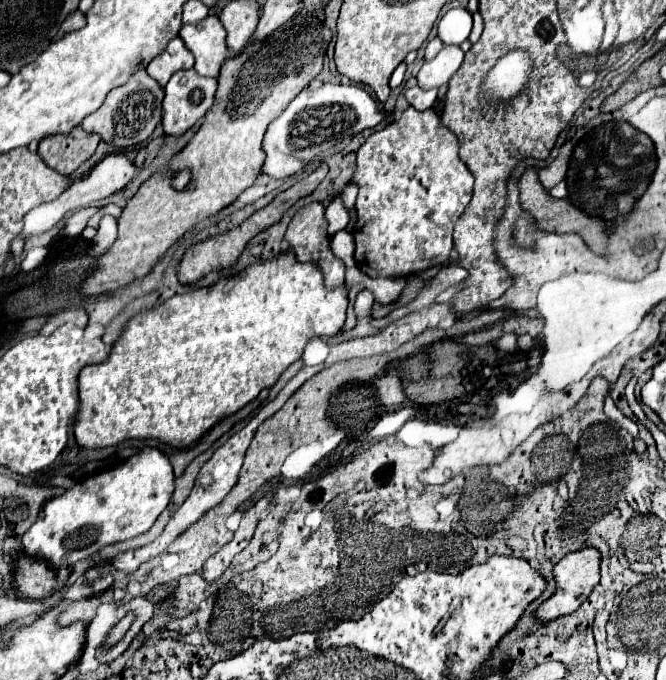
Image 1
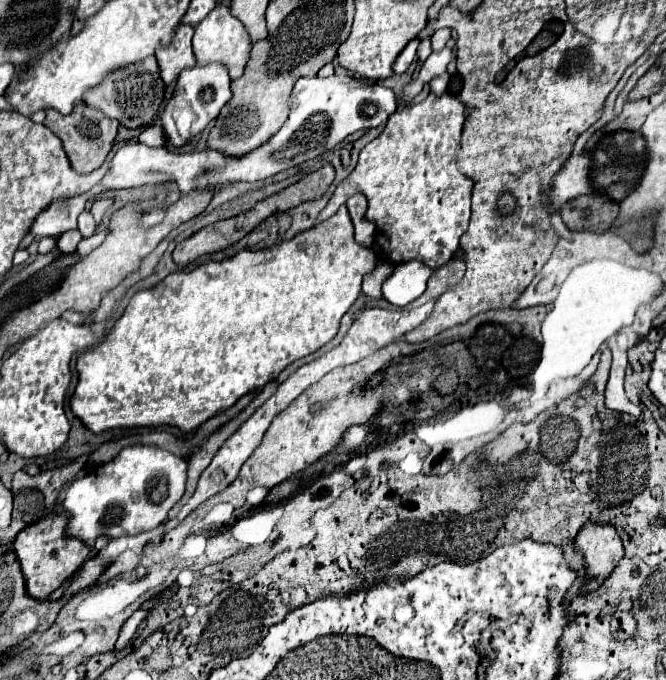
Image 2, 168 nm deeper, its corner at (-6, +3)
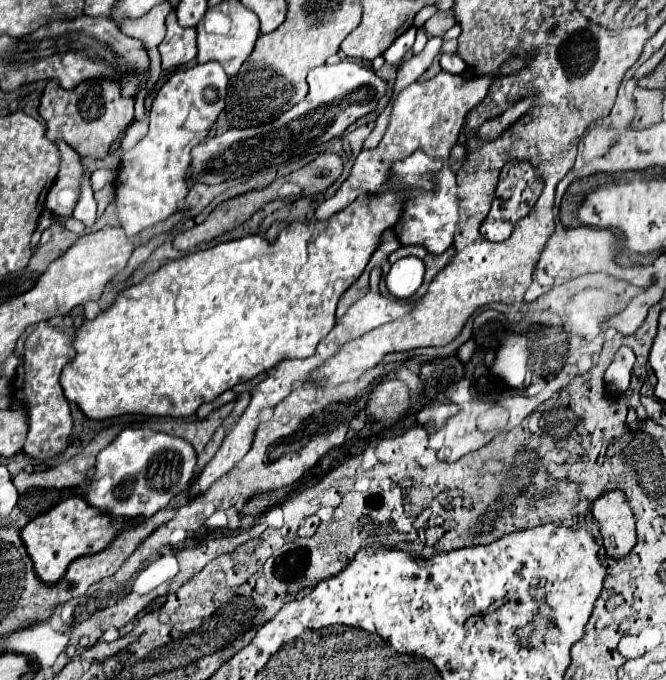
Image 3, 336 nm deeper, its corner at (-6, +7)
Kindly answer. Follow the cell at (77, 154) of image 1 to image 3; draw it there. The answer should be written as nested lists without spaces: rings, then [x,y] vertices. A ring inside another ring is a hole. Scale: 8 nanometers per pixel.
[[[48,81],[38,113],[48,125],[46,137],[50,141],[62,139],[68,141],[80,157],[104,159],[112,143],[134,119],[134,99],[124,97],[116,81],[82,81],[76,89],[62,89],[58,81]]]

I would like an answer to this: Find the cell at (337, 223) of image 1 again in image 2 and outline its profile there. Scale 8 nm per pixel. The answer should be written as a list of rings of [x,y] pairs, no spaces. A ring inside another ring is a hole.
[[[342,205],[338,209],[336,215],[332,215],[330,219],[318,223],[316,227],[298,233],[294,239],[290,241],[282,241],[270,249],[264,251],[240,251],[238,255],[234,255],[232,259],[224,259],[224,261],[208,261],[202,263],[200,267],[196,267],[190,273],[172,273],[168,275],[162,283],[158,283],[152,289],[142,289],[138,291],[124,315],[116,321],[116,325],[112,327],[112,331],[106,335],[106,339],[84,351],[78,361],[76,361],[76,369],[78,369],[78,385],[76,391],[70,399],[70,409],[72,413],[84,423],[84,427],[92,433],[102,433],[108,429],[116,429],[116,427],[158,427],[158,425],[172,425],[178,427],[184,433],[196,431],[202,423],[206,423],[208,419],[212,419],[214,415],[226,411],[228,407],[232,407],[242,395],[254,391],[254,389],[262,389],[266,383],[274,381],[282,369],[286,369],[290,363],[318,351],[322,345],[326,345],[340,329],[340,319],[348,313],[348,309],[354,305],[354,301],[360,295],[360,285],[364,275],[372,273],[372,269],[378,265],[378,255],[372,249],[366,249],[362,245],[358,245],[354,241],[354,229],[352,229],[352,221],[348,215],[346,205]]]

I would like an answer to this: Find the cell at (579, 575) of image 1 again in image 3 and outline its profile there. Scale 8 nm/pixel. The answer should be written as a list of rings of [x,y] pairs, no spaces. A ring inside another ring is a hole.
[[[618,489],[606,491],[594,501],[592,513],[600,523],[606,553],[614,559],[628,555],[630,549],[636,545],[636,521],[626,493]]]

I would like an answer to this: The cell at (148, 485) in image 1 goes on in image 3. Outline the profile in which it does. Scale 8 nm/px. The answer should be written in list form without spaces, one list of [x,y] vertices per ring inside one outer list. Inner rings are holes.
[[[126,427],[108,447],[100,451],[86,501],[112,517],[136,519],[142,515],[144,521],[166,507],[172,497],[176,497],[188,485],[194,475],[194,465],[196,451],[186,439],[152,429]]]

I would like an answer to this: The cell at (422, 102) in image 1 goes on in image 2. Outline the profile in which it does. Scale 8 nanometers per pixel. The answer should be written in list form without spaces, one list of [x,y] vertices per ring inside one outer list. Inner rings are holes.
[[[444,73],[444,75],[434,77],[434,79],[430,81],[430,93],[434,93],[434,95],[444,93],[446,87],[448,87],[448,79],[450,79],[450,73]]]

